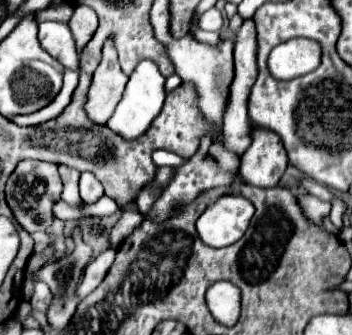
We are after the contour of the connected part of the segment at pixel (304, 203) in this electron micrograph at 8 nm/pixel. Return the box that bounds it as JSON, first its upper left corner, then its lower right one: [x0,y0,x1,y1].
[298,196,331,224]

